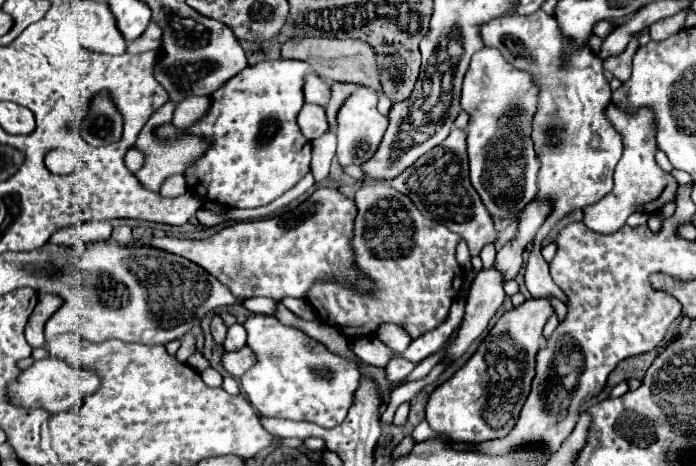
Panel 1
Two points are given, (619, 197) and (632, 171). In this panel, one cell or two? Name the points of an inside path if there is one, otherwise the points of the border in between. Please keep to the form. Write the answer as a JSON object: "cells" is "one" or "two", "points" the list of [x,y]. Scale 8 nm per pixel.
{"cells":"one","points":[[626,186]]}

